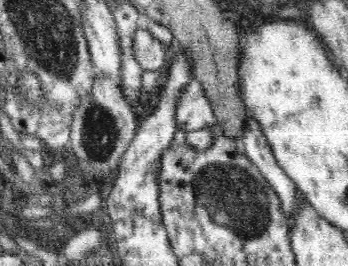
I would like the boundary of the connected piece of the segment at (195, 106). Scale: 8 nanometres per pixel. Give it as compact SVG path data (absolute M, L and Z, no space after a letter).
M191 79L181 91L176 104L176 123L183 132L203 130L215 126L216 118L202 84Z

